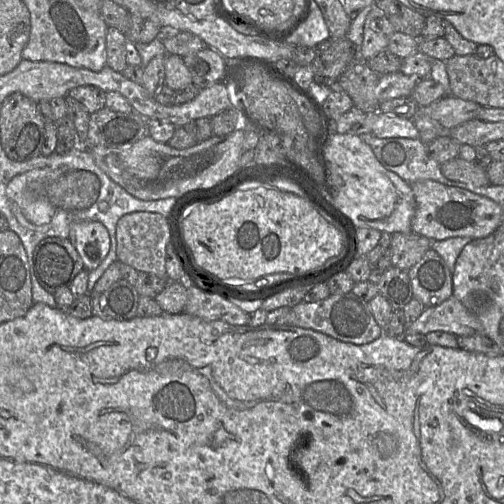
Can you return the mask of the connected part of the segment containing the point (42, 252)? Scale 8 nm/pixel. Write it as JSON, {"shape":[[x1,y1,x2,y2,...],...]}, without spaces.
{"shape":[[47,237,34,249,31,260,31,277,35,277,41,287,52,295,60,289,69,288,78,273,85,269,84,263,68,238]]}

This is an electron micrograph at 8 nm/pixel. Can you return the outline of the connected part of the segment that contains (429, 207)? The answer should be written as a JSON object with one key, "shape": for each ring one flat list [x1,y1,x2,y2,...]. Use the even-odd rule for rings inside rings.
{"shape":[[418,180,411,183,411,188,416,201,412,232,432,241,451,237,484,238,502,224,501,206,487,197,433,180]]}

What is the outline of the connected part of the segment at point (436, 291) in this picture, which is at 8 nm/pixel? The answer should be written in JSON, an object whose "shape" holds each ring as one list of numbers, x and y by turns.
{"shape":[[429,249,409,270,413,297,434,307,453,296,452,274,442,257]]}

